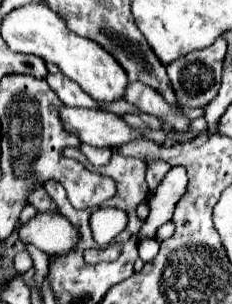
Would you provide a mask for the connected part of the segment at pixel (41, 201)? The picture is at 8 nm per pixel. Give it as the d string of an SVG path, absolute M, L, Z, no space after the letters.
M37 187L37 191L33 191L29 195L29 203L37 209L37 211L51 211L51 213L57 213L57 207L53 203L51 197L47 197L47 191L43 187Z

